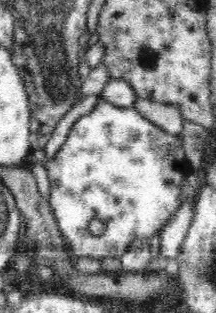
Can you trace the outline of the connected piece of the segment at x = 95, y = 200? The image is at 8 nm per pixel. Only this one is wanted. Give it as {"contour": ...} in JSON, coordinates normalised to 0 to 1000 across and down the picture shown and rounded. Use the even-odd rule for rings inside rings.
{"contour":[[[468,313],[454,316],[440,342],[412,364],[370,371],[338,396],[310,435],[310,450],[241,511],[208,511],[204,527],[236,578],[231,633],[222,645],[250,677],[255,706],[278,735],[287,780],[310,799],[319,821],[352,831],[356,824],[375,824],[375,818],[407,818],[454,837],[463,837],[472,824],[560,824],[611,786],[634,786],[662,764],[718,754],[727,738],[755,728],[815,684],[815,674],[838,655],[838,642],[829,642],[838,588],[847,588],[847,575],[875,559],[875,550],[889,546],[866,502],[856,502],[856,482],[847,482],[847,444],[838,444],[833,428],[782,428],[745,415],[745,409],[690,390],[657,364],[644,364],[625,345],[560,345]],[[440,696],[472,703],[486,709],[486,719],[495,719],[477,748],[449,754],[421,748],[407,732],[417,709],[440,703]]]}

